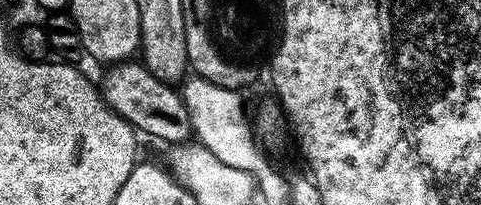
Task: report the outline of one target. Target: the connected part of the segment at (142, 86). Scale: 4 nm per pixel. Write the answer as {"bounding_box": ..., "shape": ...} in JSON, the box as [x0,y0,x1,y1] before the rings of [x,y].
{"bounding_box":[101,61,191,145],"shape":[[[121,61],[106,71],[108,72],[103,79],[103,87],[101,83],[104,103],[138,132],[151,131],[155,138],[167,141],[169,145],[186,142],[190,138],[191,124],[186,105],[182,96],[172,86],[157,80],[137,61]]]}

